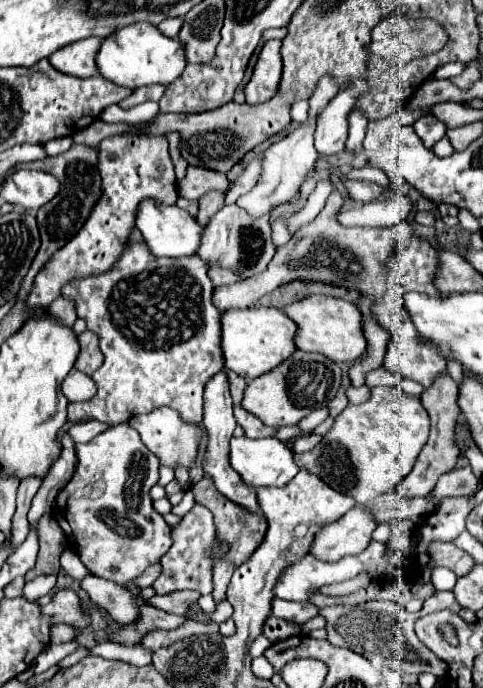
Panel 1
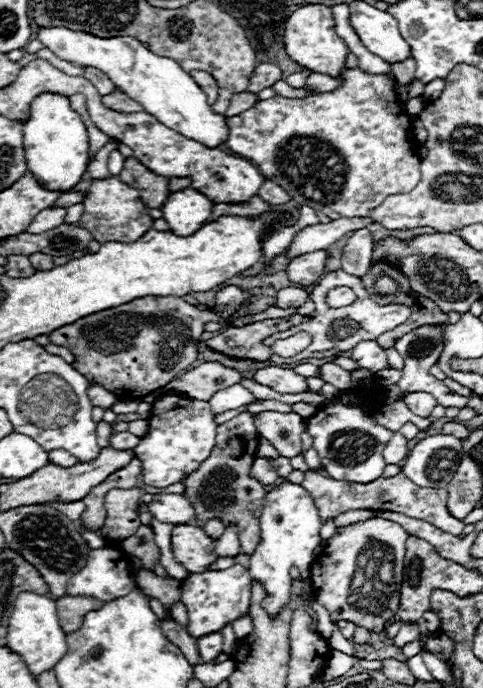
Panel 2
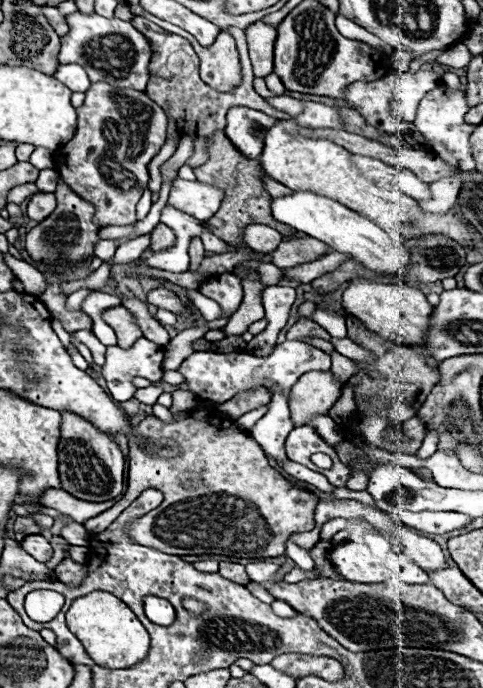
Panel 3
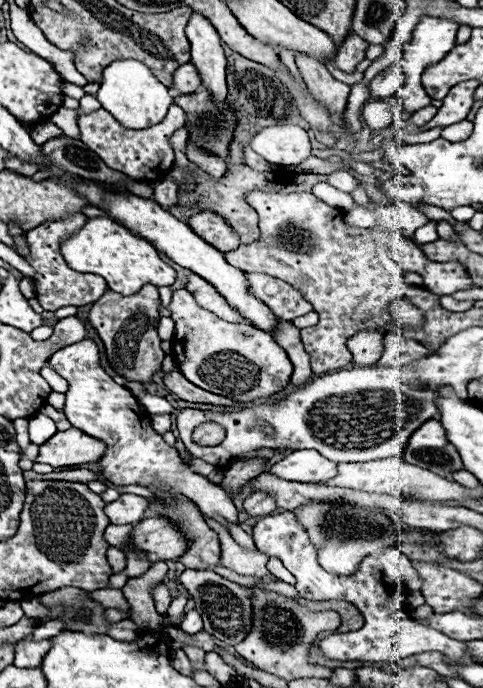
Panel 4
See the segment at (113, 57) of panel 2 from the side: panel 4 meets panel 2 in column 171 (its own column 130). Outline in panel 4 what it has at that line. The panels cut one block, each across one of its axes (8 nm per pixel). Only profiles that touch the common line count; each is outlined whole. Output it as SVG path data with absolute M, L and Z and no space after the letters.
M114 60L102 72L100 90L96 94L102 108L106 108L124 128L148 128L150 124L158 124L174 104L168 88L158 82L158 78L150 72L146 64L140 60Z

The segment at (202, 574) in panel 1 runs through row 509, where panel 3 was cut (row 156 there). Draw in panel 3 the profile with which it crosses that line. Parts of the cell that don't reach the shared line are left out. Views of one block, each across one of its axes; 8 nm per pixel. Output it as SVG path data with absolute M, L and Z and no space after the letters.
M134 16L132 20L134 28L138 28L148 40L152 40L152 44L156 44L158 48L158 54L152 56L152 62L150 62L150 82L148 82L148 88L146 88L146 94L158 102L160 106L164 106L164 102L170 102L172 104L172 118L174 118L174 124L180 132L184 134L190 134L192 140L196 142L196 150L192 154L192 158L188 160L190 166L200 166L204 160L206 160L206 152L204 152L204 138L210 136L214 130L222 130L224 124L226 124L226 112L232 108L232 106L252 106L252 108L258 108L274 118L292 118L276 108L272 108L270 104L266 104L266 100L254 92L252 88L252 80L254 80L254 74L252 74L252 66L250 66L250 60L248 60L248 46L246 46L246 38L244 38L244 30L240 28L228 28L228 32L234 36L236 40L236 48L238 48L238 54L240 54L240 68L242 68L242 80L240 84L230 90L230 92L216 92L216 90L208 90L208 86L200 80L198 76L198 56L194 52L194 48L190 46L190 42L182 36L176 36L176 34L168 34L168 32L154 32L154 24L148 22L146 18L142 16Z

